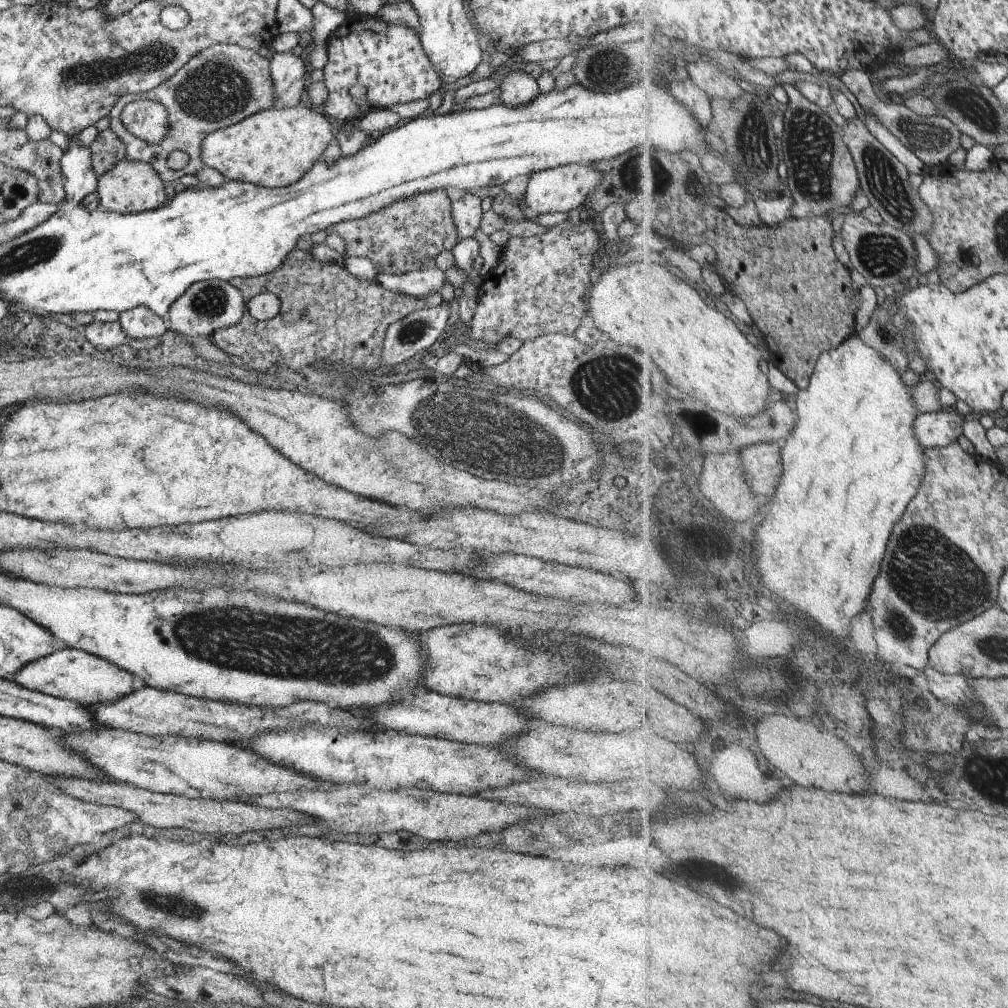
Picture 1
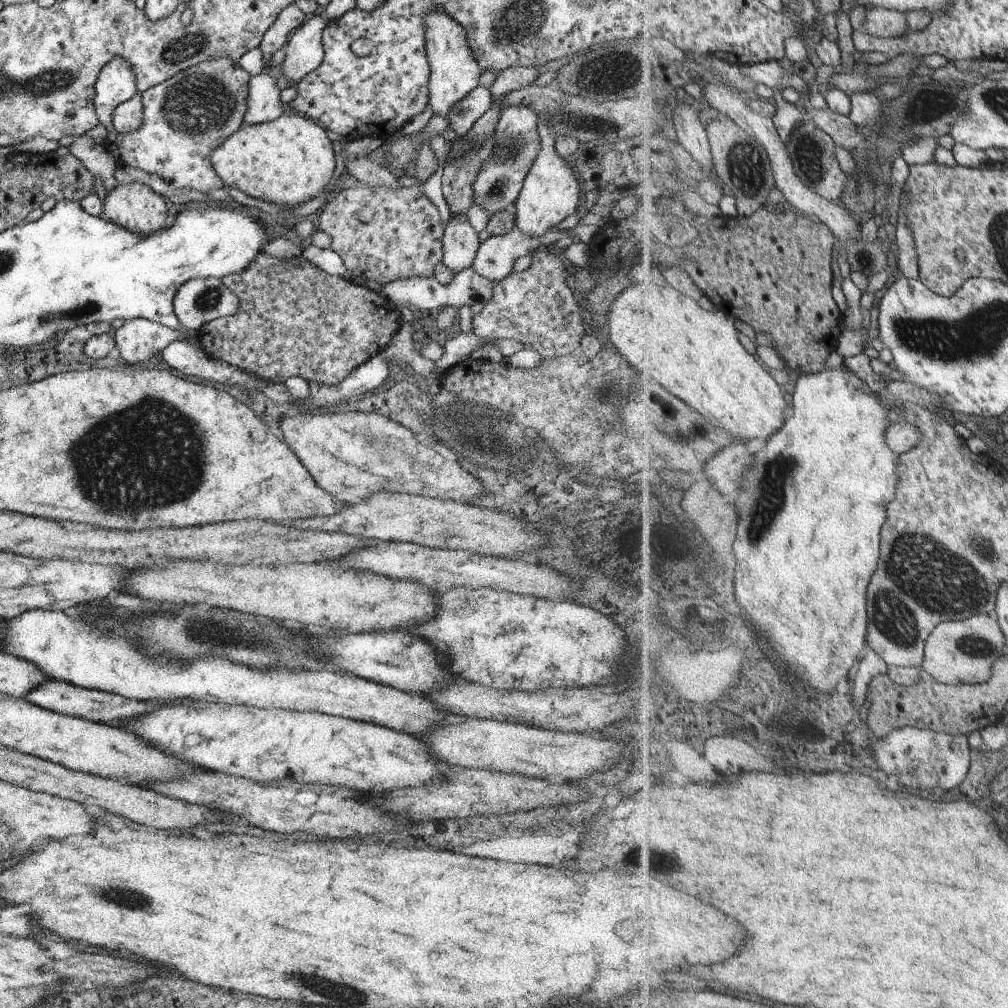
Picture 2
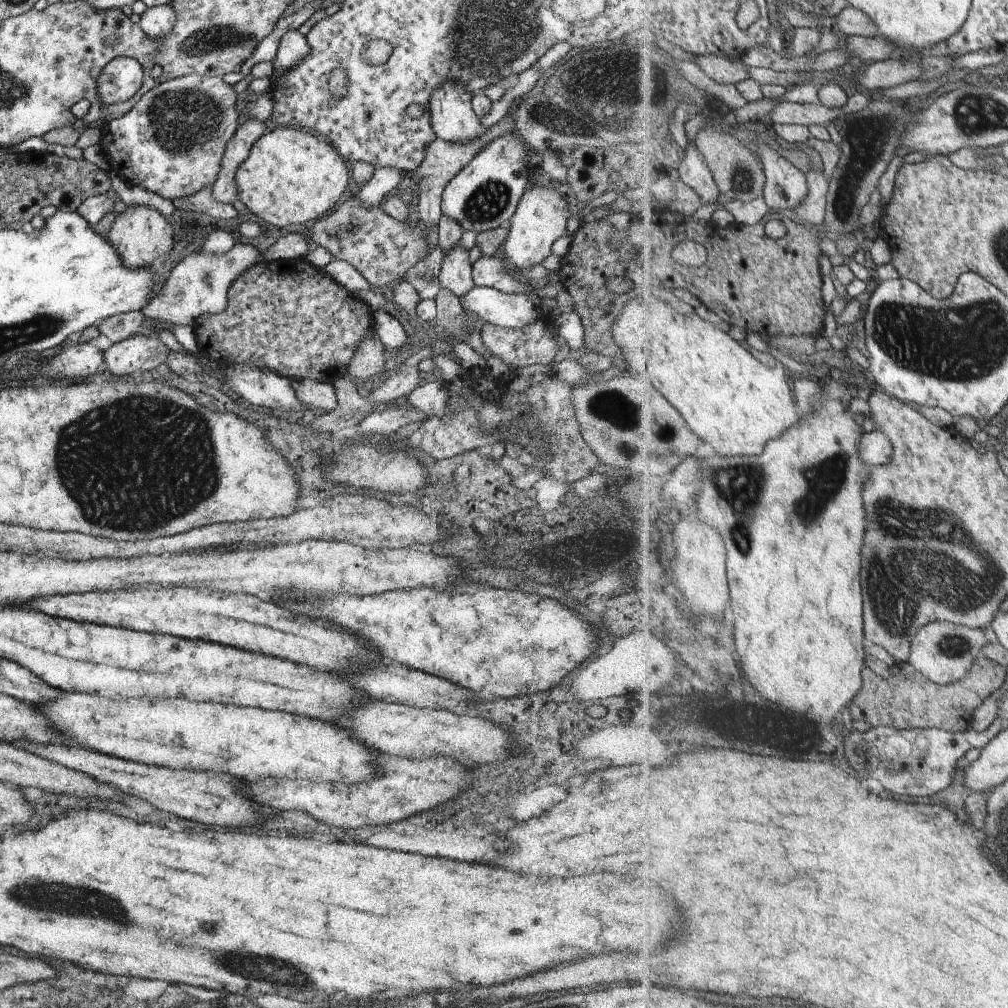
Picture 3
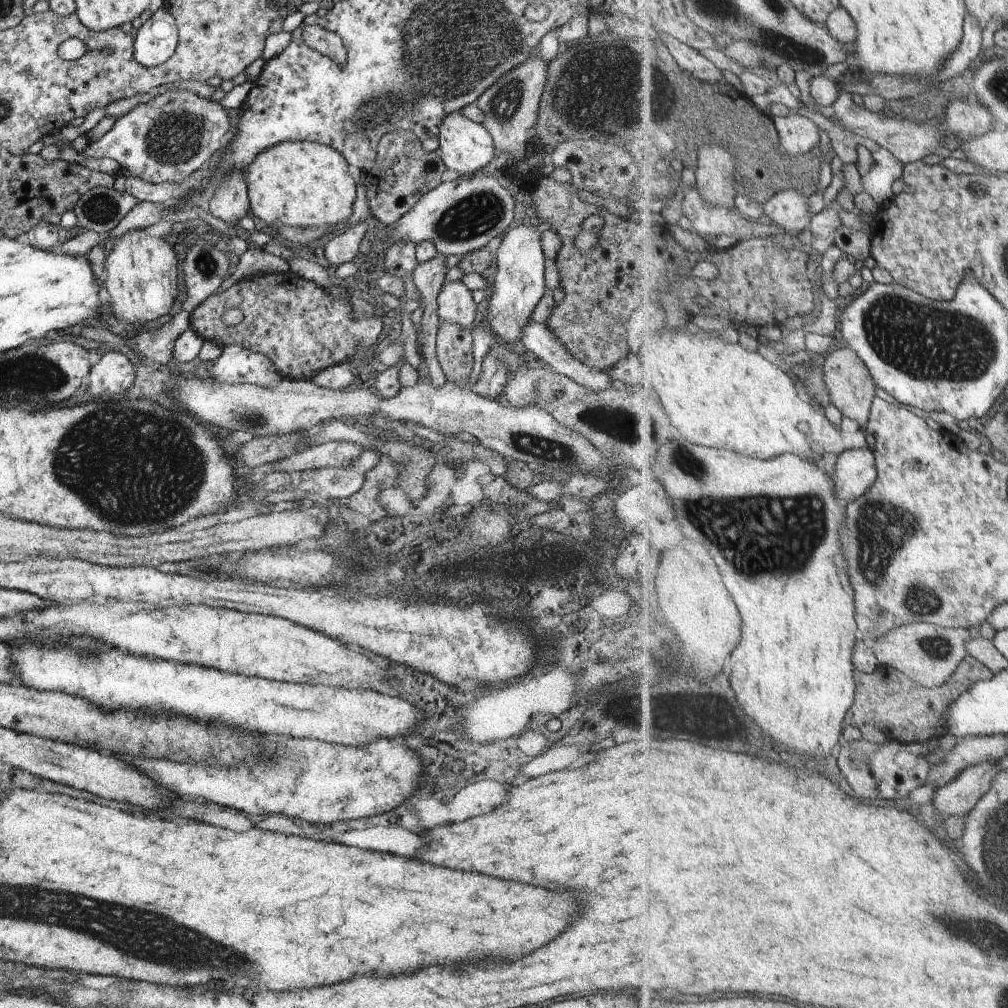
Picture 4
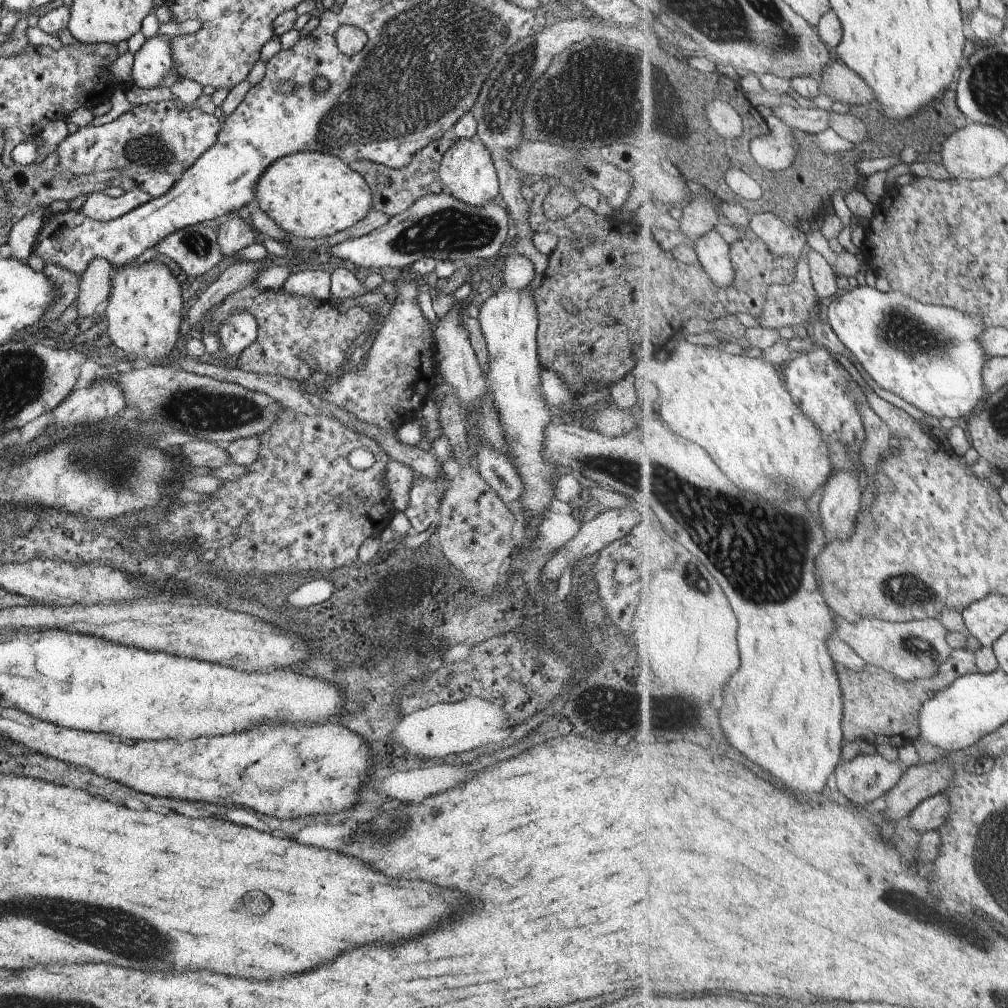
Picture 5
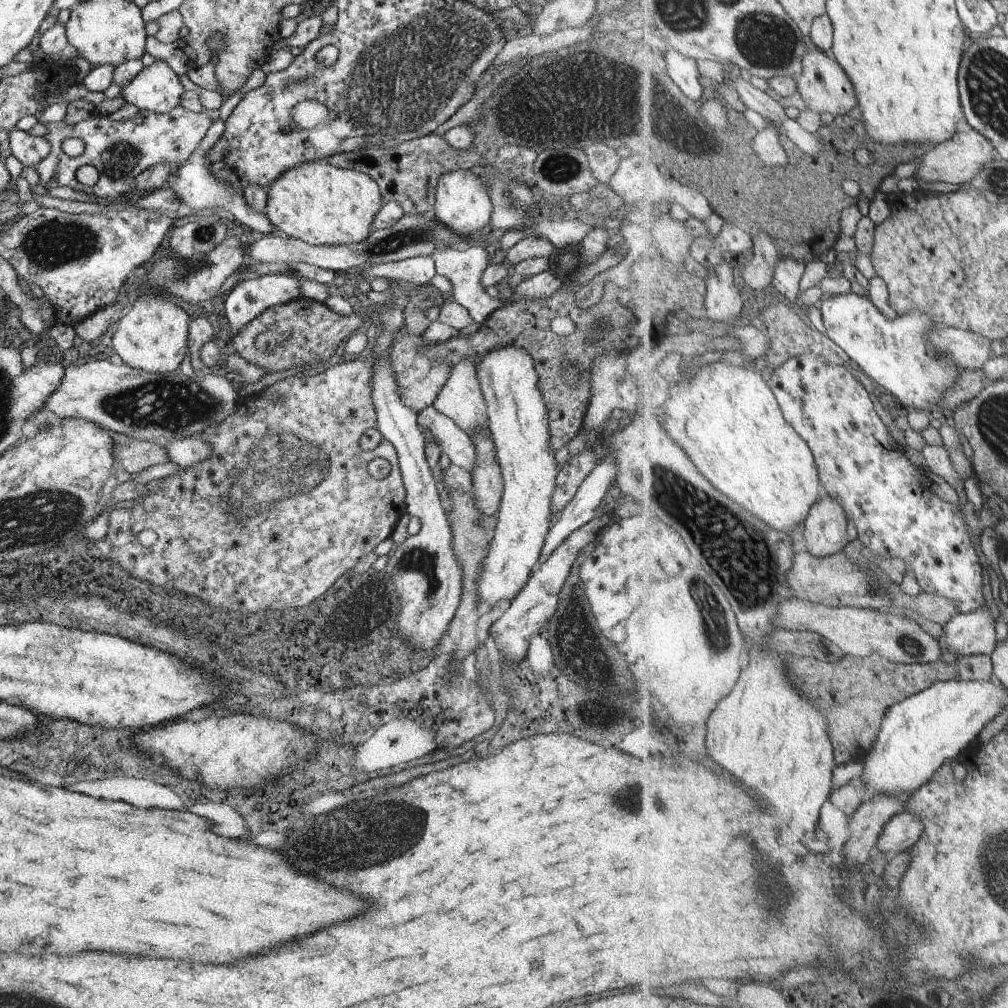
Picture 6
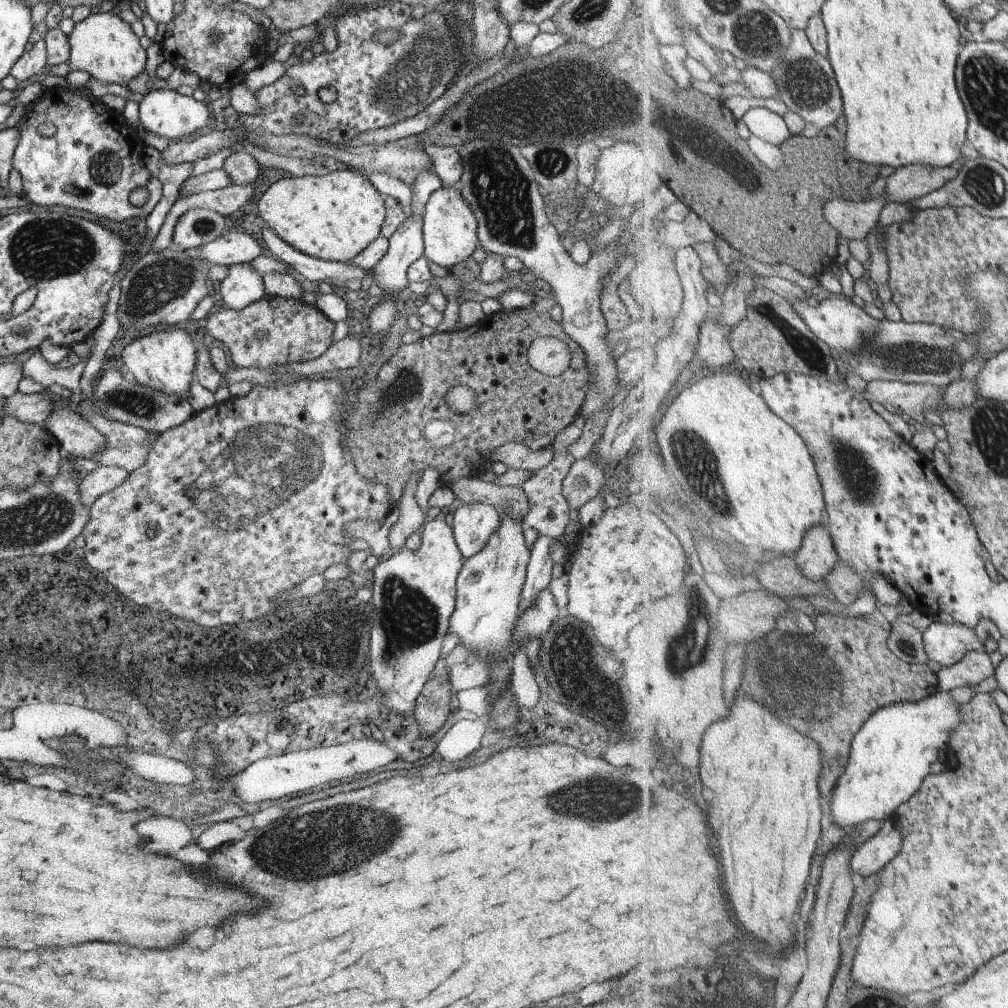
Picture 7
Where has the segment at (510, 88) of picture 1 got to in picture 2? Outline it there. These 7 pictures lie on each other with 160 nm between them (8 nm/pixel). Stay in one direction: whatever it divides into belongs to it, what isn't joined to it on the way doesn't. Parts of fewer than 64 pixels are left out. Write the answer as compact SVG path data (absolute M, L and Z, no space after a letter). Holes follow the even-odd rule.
M523 104L507 106L499 112L493 138L491 138L492 152L487 154L487 158L481 162L477 178L472 186L473 204L480 204L481 208L484 208L489 216L494 212L505 209L510 202L514 202L516 199L523 177L527 174L539 150L539 138L535 131L535 125L536 116L529 106L523 106ZM509 141L518 142L514 154L507 161L501 162L495 159L492 154L496 153L500 146L506 145Z

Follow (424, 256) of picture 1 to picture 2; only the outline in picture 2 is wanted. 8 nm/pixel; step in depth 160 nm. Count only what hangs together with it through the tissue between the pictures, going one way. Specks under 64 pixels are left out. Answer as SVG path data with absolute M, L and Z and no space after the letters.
M357 184L355 187L338 191L322 208L317 226L317 230L331 238L330 249L341 257L348 271L380 285L410 276L431 276L435 265L442 260L441 235L444 227L439 221L437 207L414 185L368 187Z

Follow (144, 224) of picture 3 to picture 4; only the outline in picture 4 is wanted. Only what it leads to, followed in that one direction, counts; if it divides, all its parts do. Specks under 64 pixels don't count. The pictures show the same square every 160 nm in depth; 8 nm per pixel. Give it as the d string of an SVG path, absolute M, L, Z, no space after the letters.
M133 229L124 232L115 239L114 245L106 252L104 258L105 281L102 286L109 294L109 306L113 318L126 321L139 329L153 325L168 317L171 304L177 292L177 270L175 253L172 246L159 236L149 236L143 229Z

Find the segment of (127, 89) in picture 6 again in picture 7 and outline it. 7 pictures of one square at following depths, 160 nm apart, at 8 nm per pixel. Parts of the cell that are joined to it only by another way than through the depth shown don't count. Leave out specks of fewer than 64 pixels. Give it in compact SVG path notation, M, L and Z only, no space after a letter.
M151 90L141 93L139 108L139 124L143 130L159 135L169 142L177 142L185 136L193 136L208 124L211 110L206 101L196 102L192 97L181 96L176 90Z

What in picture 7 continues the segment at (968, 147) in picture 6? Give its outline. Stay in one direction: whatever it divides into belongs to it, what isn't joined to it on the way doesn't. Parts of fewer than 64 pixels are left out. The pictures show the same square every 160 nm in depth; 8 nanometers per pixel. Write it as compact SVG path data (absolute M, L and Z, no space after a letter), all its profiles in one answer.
M962 157L947 168L933 168L925 164L903 165L888 177L885 199L897 204L910 204L915 198L927 196L946 186L961 172L965 162Z

